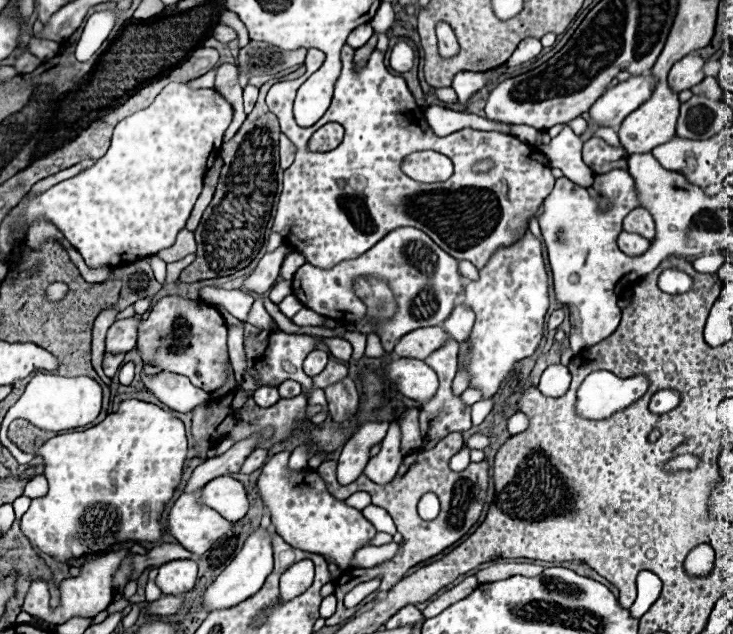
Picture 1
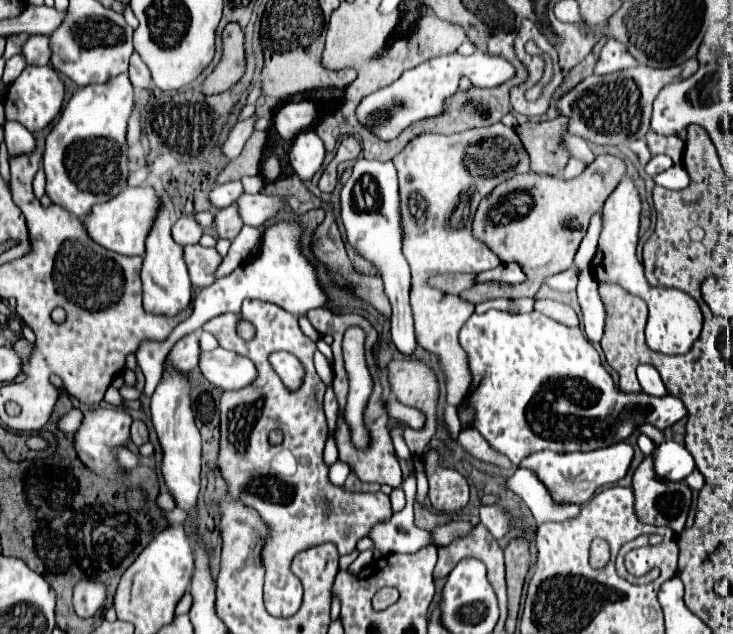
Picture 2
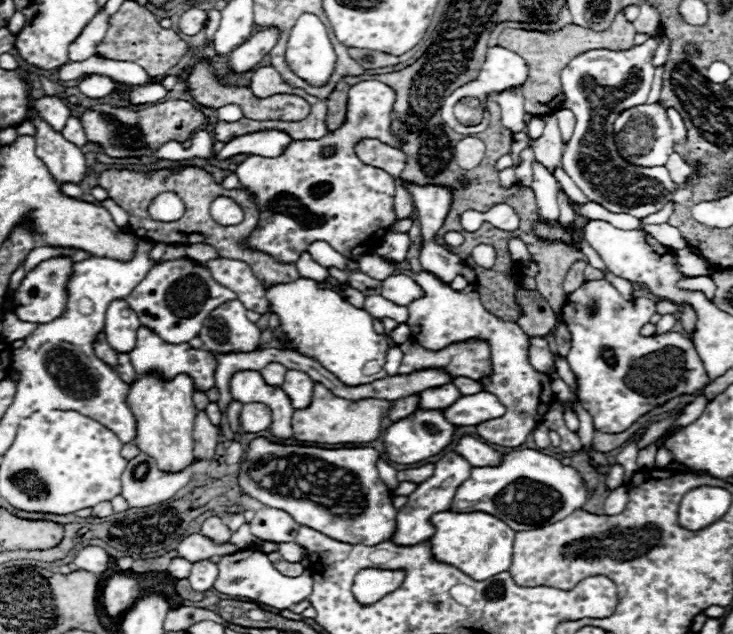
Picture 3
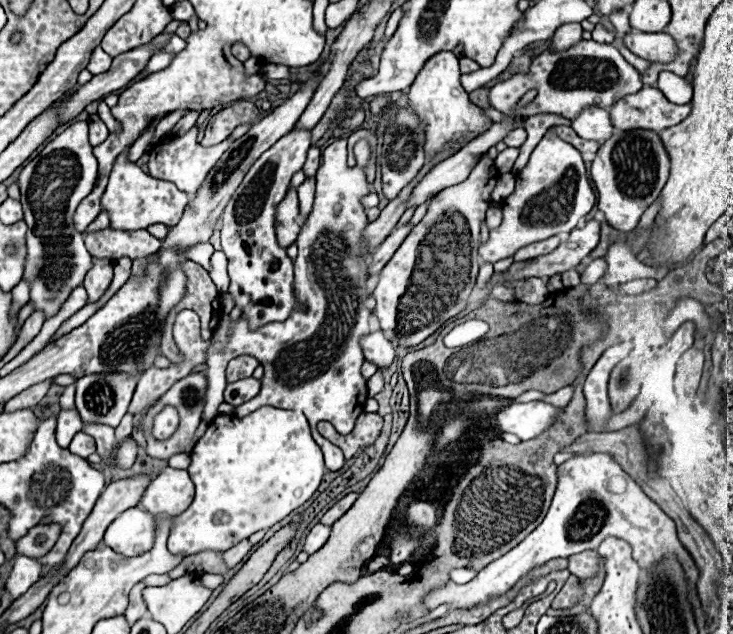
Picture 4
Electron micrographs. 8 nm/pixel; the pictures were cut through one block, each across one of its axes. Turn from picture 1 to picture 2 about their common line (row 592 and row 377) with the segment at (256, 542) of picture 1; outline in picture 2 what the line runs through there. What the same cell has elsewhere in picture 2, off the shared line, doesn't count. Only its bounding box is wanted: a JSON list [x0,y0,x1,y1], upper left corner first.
[198,346,256,390]

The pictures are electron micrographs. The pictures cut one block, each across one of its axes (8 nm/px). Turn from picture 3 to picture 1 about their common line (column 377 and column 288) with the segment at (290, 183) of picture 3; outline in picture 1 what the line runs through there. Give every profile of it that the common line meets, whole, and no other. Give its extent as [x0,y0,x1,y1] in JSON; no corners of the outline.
[266,44,554,268]

